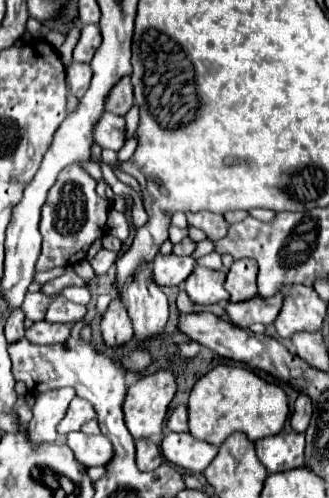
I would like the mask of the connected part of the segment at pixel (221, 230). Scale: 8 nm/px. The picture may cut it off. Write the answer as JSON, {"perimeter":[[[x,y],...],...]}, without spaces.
{"perimeter":[[[209,211],[187,212],[187,221],[189,226],[197,227],[204,231],[212,241],[225,237],[229,229],[229,224],[225,221],[223,215]]]}

